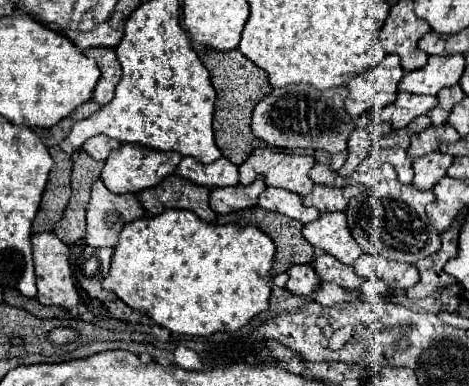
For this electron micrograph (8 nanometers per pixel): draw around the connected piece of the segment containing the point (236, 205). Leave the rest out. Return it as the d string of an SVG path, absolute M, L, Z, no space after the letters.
M258 177L250 185L234 185L234 187L214 187L210 193L210 207L216 213L232 213L246 207L254 207L258 197L264 193L266 183L264 177Z

